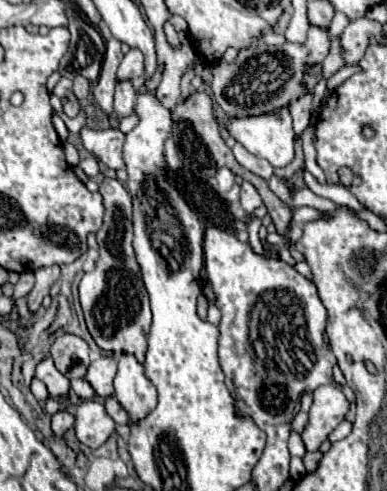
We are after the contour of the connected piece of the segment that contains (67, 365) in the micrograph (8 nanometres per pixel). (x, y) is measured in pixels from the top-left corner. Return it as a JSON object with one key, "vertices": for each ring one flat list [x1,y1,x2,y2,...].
{"vertices":[[63,334,53,342,51,358,57,370,69,380,83,378,89,368,89,346,75,334]]}

